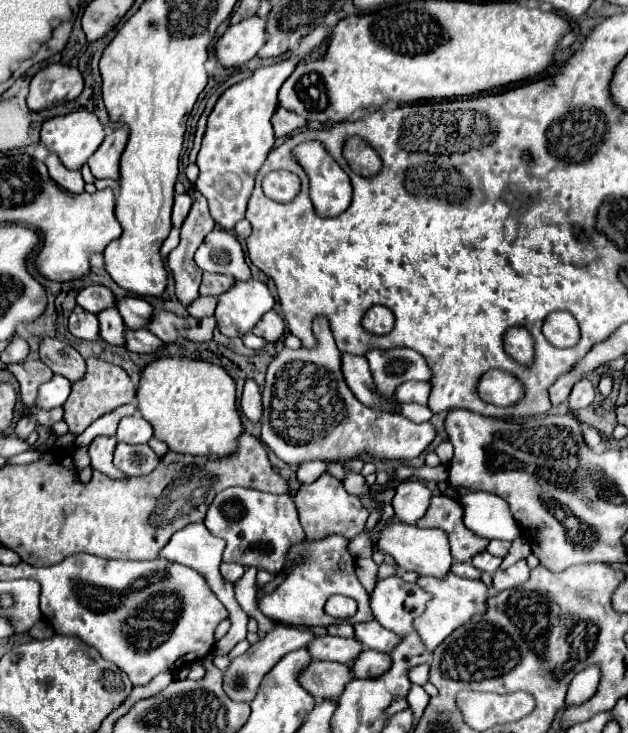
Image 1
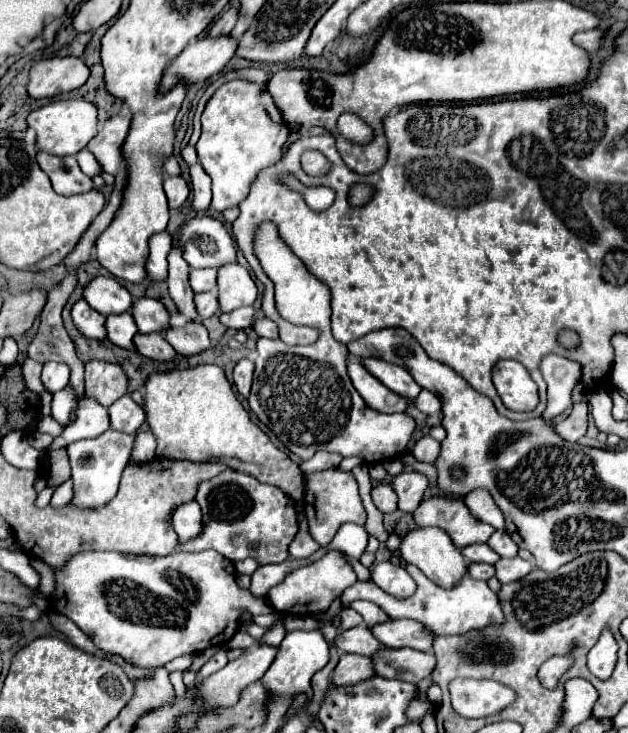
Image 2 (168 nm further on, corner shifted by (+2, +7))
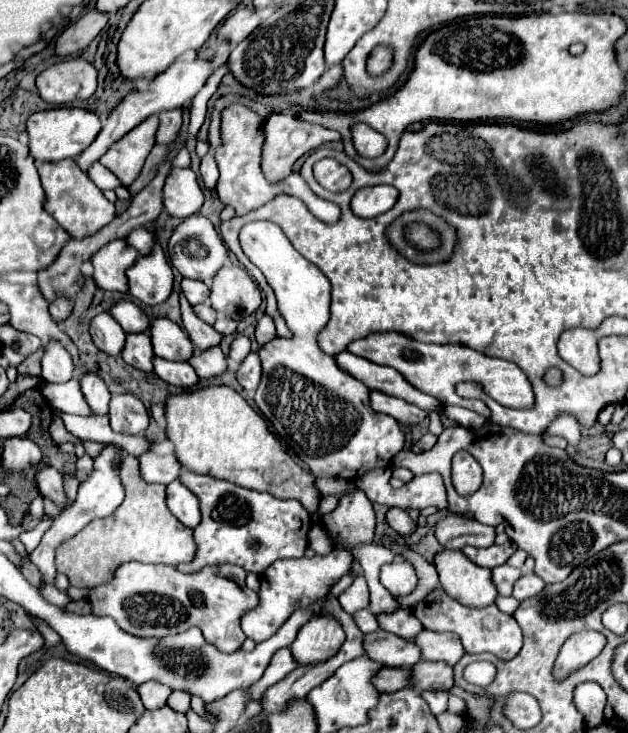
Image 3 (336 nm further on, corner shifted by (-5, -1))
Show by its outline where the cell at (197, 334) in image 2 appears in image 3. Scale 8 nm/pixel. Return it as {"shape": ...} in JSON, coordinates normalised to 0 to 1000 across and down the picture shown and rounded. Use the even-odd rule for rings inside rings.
{"shape":[[[336,473],[330,479],[314,479],[301,490],[301,498],[314,506],[320,517],[349,514],[361,506],[361,490],[349,473]]]}

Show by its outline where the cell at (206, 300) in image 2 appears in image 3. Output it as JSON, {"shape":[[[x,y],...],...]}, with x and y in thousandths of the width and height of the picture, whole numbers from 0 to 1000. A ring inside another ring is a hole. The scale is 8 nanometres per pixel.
{"shape":[[[320,413],[320,416],[311,416],[307,419],[307,424],[311,424],[311,430],[317,432],[317,435],[323,435],[326,441],[333,441],[333,443],[339,443],[342,441],[342,432],[346,432],[346,427],[330,416],[330,413]]]}

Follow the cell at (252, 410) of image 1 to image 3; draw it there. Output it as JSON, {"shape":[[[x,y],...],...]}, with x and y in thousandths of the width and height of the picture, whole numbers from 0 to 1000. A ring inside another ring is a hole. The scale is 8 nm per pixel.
{"shape":[[[400,479],[396,487],[384,495],[381,506],[377,506],[377,520],[384,523],[384,528],[393,533],[393,539],[403,539],[412,520],[416,520],[416,492],[412,492],[412,482]]]}

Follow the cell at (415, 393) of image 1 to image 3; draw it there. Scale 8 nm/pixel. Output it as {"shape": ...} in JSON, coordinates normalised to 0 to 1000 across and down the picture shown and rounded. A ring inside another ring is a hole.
{"shape":[[[556,479],[537,482],[533,492],[546,506],[568,514],[575,523],[581,523],[594,533],[610,533],[613,539],[639,542],[648,550],[658,550],[674,561],[689,561],[689,563],[699,563],[699,566],[705,561],[705,550],[699,550],[693,542],[677,539],[667,531],[661,531],[658,525],[651,525],[639,514],[639,509],[632,509],[629,503],[597,498],[597,495],[591,495],[584,490],[575,490],[575,487],[568,487],[568,484],[556,482]]]}

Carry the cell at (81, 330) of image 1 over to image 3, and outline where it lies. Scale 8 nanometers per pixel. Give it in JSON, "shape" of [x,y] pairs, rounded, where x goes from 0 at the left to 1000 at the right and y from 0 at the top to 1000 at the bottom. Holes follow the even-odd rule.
{"shape":[[[158,427],[145,438],[145,460],[161,479],[180,487],[186,487],[199,471],[199,452],[174,427]]]}

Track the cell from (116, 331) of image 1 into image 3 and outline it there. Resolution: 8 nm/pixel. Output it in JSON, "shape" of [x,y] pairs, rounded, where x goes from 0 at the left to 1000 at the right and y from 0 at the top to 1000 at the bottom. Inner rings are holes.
{"shape":[[[212,454],[212,457],[202,457],[202,465],[199,465],[199,473],[196,473],[196,482],[193,482],[196,492],[202,498],[212,498],[215,503],[225,503],[231,509],[240,509],[244,506],[244,473],[240,473],[240,462],[234,454]]]}

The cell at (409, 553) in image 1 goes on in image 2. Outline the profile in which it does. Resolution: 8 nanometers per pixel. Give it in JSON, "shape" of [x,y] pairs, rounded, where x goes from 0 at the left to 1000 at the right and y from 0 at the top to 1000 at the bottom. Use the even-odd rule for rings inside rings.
{"shape":[[[659,719],[656,724],[650,724],[637,741],[637,760],[646,768],[662,771],[685,793],[691,793],[694,798],[707,804],[723,801],[739,787],[745,774],[739,760],[729,754],[723,741],[717,738],[717,733],[704,727],[704,722],[691,722],[691,719]]]}

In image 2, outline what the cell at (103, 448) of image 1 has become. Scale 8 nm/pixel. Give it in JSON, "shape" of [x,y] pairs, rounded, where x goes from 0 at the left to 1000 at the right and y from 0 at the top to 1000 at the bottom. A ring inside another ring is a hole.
{"shape":[[[134,542],[127,547],[127,555],[124,555],[124,572],[121,572],[121,577],[111,580],[111,583],[105,583],[99,588],[99,593],[89,596],[72,617],[78,618],[86,613],[104,611],[107,607],[111,607],[111,602],[159,596],[172,585],[175,585],[172,561],[162,553],[156,553],[153,547]]]}

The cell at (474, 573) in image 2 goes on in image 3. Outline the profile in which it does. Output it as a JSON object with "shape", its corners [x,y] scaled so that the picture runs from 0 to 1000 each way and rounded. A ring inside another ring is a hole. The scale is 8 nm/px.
{"shape":[[[795,771],[785,776],[785,795],[798,812],[814,812],[820,793],[833,784],[830,776],[820,776],[814,771]]]}

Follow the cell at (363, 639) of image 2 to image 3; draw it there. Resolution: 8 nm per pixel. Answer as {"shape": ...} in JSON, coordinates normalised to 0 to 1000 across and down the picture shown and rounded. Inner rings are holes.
{"shape":[[[597,861],[581,866],[581,888],[591,899],[607,902],[610,907],[639,907],[639,910],[658,910],[670,902],[670,885],[661,880],[661,874],[632,869],[619,861]],[[619,902],[645,902],[645,905],[619,905]]]}

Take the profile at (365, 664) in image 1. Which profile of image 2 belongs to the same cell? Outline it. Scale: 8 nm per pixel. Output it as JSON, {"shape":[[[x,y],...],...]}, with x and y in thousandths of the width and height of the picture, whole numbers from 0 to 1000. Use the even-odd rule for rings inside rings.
{"shape":[[[608,883],[602,891],[592,894],[596,915],[599,921],[608,921],[615,926],[637,926],[650,932],[666,932],[675,924],[682,924],[694,907],[691,891],[682,888],[662,888],[662,885],[621,885]]]}

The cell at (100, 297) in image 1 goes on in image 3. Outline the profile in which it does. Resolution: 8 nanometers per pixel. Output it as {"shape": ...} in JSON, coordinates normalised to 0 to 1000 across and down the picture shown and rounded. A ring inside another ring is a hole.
{"shape":[[[189,411],[174,427],[199,449],[199,454],[231,454],[240,443],[237,432],[209,411]]]}

